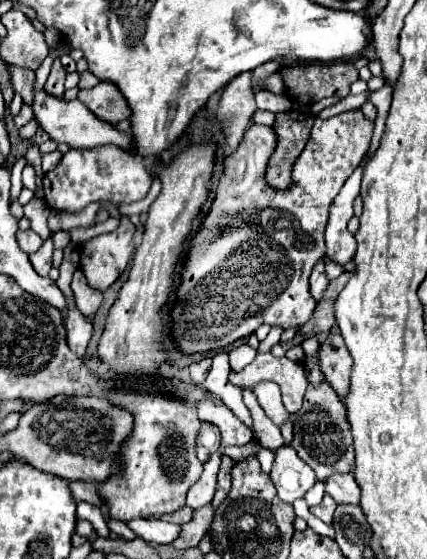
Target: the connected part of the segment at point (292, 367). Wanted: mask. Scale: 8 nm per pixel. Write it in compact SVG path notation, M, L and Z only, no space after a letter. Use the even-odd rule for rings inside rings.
M272 353L256 355L256 359L242 371L230 373L230 381L242 389L250 389L258 381L278 383L288 413L296 413L302 407L302 399L308 387L302 363L294 363L286 357L278 359Z

